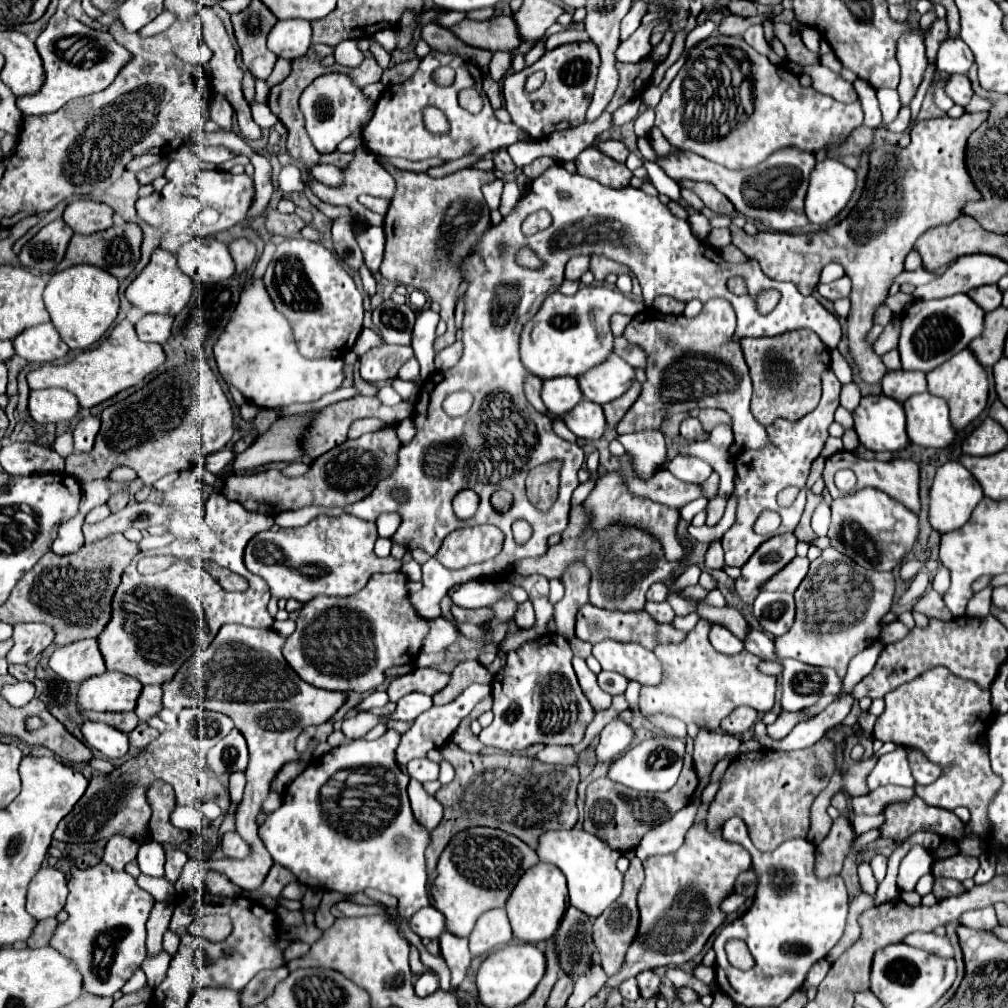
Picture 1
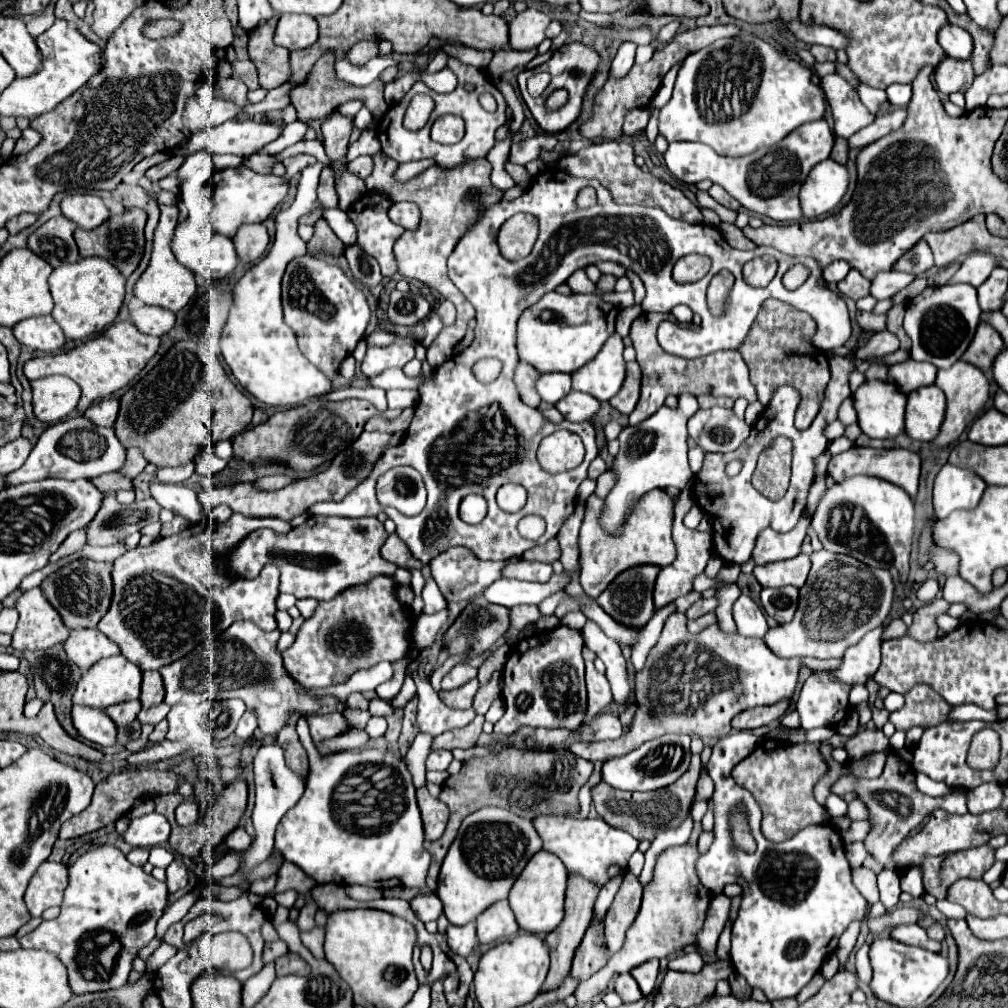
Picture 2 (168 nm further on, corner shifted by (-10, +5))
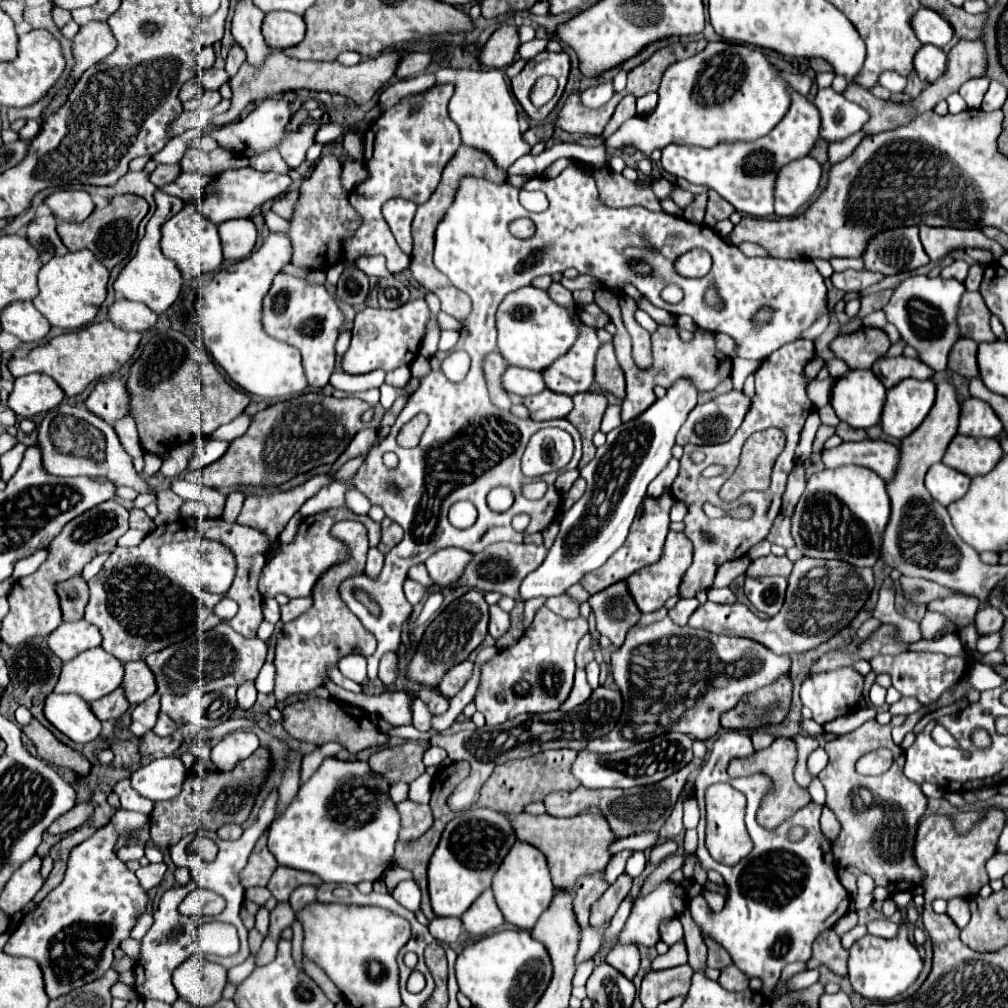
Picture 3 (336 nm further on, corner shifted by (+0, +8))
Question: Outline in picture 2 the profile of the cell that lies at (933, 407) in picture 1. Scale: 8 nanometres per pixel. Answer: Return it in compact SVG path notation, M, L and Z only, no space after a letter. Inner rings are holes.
M937 385L919 387L907 395L905 433L917 441L933 441L945 419L947 399Z

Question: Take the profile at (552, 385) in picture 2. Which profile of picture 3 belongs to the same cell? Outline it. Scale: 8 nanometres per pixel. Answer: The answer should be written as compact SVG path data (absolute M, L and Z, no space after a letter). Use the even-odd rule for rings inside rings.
M509 366L503 372L503 388L511 394L517 394L517 396L525 398L525 396L531 396L535 392L545 390L545 382L543 382L541 372Z

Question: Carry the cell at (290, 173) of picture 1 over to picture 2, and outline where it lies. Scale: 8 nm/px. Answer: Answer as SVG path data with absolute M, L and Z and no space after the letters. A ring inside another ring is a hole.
M315 163L301 171L293 205L277 215L277 235L271 251L255 267L251 267L233 289L233 307L221 335L221 353L235 379L257 401L273 407L293 407L331 391L331 379L325 377L325 373L309 363L299 351L291 327L285 325L281 307L283 271L295 255L305 253L305 241L297 235L297 219L319 209L317 183L321 169L323 163Z

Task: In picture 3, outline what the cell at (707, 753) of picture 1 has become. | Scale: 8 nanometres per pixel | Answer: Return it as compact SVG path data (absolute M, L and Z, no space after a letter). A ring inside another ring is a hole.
M725 730L713 744L709 756L705 758L705 764L699 772L699 776L696 778L695 783L695 796L697 798L701 818L699 820L699 826L697 826L697 832L699 832L699 848L697 848L697 858L701 860L701 866L705 870L717 870L725 884L727 884L727 900L725 900L725 906L721 912L713 912L703 898L701 894L697 895L690 900L690 914L695 924L701 928L701 934L715 940L719 946L723 946L731 958L733 958L733 964L745 972L747 976L751 978L761 978L763 980L763 992L773 988L781 976L781 970L789 964L789 962L795 962L795 960L809 960L811 958L811 944L815 942L817 934L821 934L823 930L827 928L833 928L833 924L849 910L849 894L847 890L843 888L843 884L839 882L837 878L837 868L835 868L835 858L831 854L831 844L829 840L821 834L821 828L819 828L819 816L821 816L821 804L817 802L809 802L807 806L803 806L799 812L795 812L793 816L789 816L783 824L779 824L777 828L773 830L767 830L763 826L757 824L757 810L763 802L763 798L767 794L771 794L771 788L773 788L773 782L767 774L755 774L755 776L749 776L749 778L731 778L727 774L727 766L731 760L735 758L749 758L755 754L755 748L751 744L751 738L743 732L735 732L735 730ZM719 782L727 782L731 784L735 790L739 792L745 792L747 796L747 824L749 824L749 834L753 838L753 852L741 860L737 866L723 866L719 862L715 862L707 848L705 846L705 831L706 831L706 809L705 809L705 791L707 786L711 784L719 784ZM791 826L805 826L807 828L807 836L793 844L789 840L789 828Z

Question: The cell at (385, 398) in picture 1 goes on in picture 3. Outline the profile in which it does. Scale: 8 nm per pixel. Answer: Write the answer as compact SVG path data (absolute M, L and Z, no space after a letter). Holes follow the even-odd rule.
M383 384L381 386L381 406L385 410L389 410L399 396L407 396L407 386L405 388L393 388L389 384Z

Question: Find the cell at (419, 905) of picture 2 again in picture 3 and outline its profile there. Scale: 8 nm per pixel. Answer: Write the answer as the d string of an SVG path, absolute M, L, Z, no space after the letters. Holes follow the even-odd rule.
M415 880L399 882L393 896L395 896L395 900L397 900L401 906L405 906L407 910L411 910L411 912L417 912L417 910L419 910L421 892L419 892L419 886L415 884Z

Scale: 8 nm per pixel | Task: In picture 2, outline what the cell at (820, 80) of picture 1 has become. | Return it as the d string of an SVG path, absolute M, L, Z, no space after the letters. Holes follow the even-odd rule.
M837 73L825 75L821 79L821 87L827 95L835 119L837 137L849 139L853 133L857 133L875 119L861 103L857 89L853 89L853 85L849 85L847 79L839 77Z

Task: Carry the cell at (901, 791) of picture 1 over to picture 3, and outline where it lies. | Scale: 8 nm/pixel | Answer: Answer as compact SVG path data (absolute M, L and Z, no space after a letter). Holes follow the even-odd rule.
M823 808L823 814L821 814L819 824L821 824L821 832L823 832L823 836L827 836L827 840L835 842L835 840L837 840L837 836L839 836L841 824L837 822L835 814L833 814L829 808Z

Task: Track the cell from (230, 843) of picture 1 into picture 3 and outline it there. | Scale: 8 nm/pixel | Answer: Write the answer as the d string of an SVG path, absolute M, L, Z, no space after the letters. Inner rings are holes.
M227 824L227 826L221 826L221 828L217 830L217 834L219 834L219 838L223 838L223 840L237 840L237 838L243 834L243 828L241 828L239 824Z

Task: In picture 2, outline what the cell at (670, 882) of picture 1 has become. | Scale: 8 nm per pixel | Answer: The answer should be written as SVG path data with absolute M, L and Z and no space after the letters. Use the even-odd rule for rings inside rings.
M681 845L665 849L655 863L653 879L643 889L643 903L639 909L639 915L635 923L629 927L625 945L619 953L611 955L607 965L597 971L591 979L581 983L575 989L577 1005L591 1003L591 999L603 997L607 991L607 985L621 973L633 971L637 965L649 961L649 959L665 959L673 953L683 951L687 945L697 943L697 935L701 933L701 927L707 917L707 909L711 903L713 893L701 885L695 863L699 859L699 851L693 845Z

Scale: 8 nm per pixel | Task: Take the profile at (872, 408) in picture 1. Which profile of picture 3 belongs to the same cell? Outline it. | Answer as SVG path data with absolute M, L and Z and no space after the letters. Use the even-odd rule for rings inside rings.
M847 370L835 380L831 388L831 400L839 420L853 428L871 428L879 424L885 388L871 370Z

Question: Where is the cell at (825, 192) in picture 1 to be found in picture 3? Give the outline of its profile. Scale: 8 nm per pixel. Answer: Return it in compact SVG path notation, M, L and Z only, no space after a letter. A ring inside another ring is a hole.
M811 156L785 164L779 170L779 178L775 178L775 214L793 216L817 190L819 180L821 166Z

